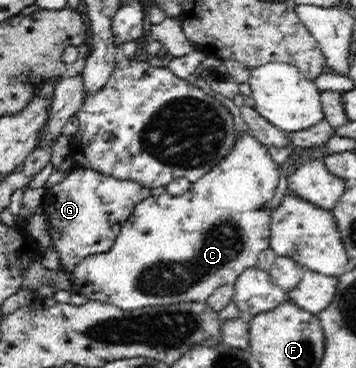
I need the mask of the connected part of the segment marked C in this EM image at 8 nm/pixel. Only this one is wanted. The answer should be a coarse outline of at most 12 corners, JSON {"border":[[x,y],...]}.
{"border":[[253,135],[134,207],[74,293],[204,303],[269,248],[280,166]]}

